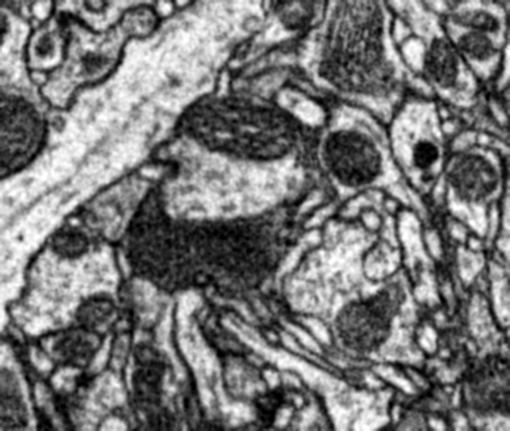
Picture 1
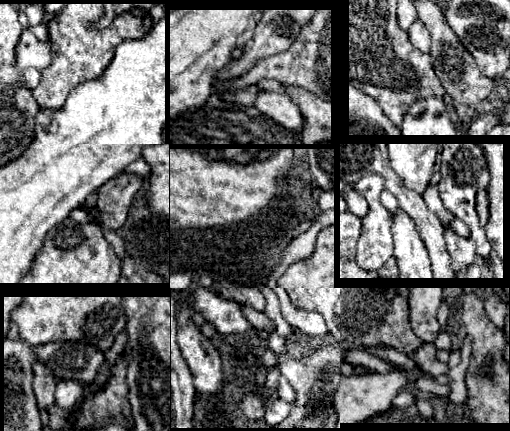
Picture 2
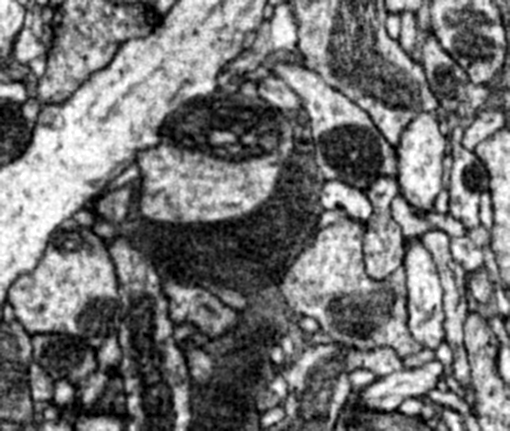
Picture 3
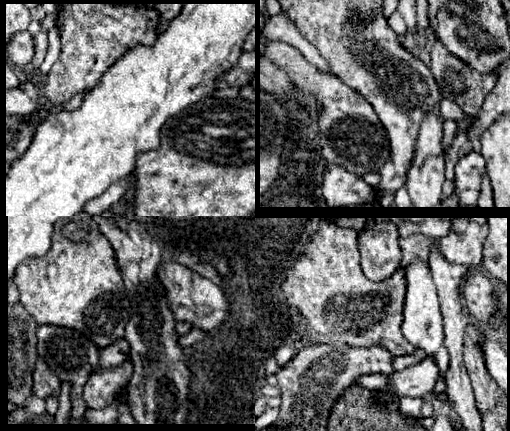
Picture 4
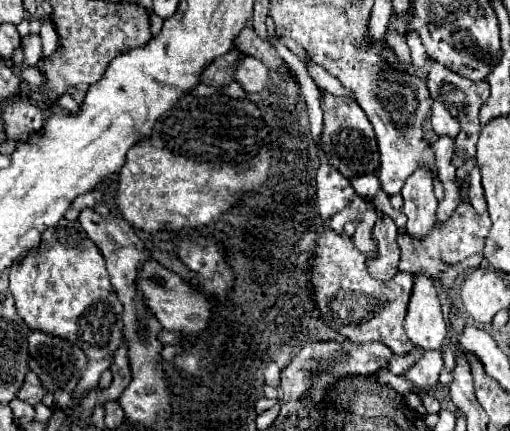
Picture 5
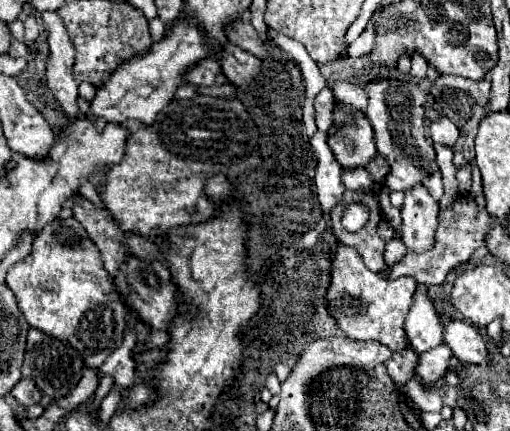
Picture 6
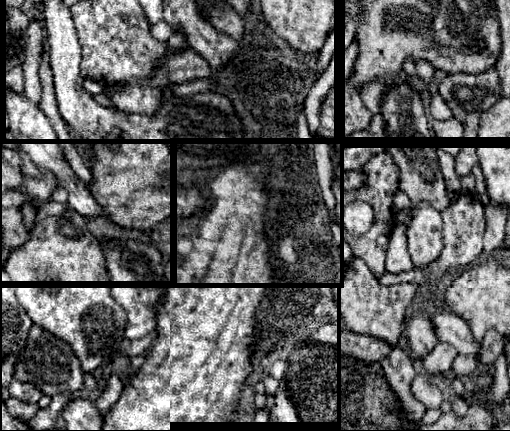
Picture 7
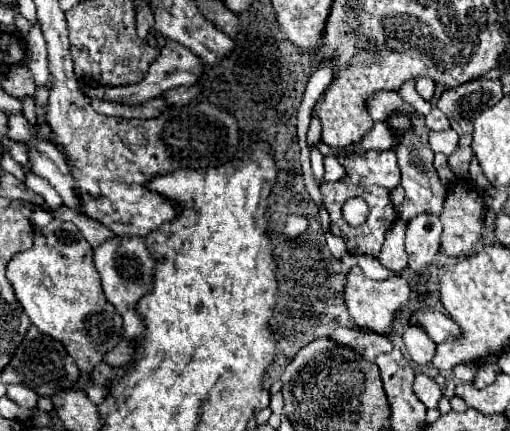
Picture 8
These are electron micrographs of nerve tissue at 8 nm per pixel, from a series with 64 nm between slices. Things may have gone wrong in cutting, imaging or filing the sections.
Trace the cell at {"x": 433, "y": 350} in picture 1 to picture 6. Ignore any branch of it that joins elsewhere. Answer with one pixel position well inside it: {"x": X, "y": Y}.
{"x": 423, "y": 325}

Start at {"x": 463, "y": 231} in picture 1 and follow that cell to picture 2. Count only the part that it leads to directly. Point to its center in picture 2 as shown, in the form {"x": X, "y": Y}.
{"x": 432, "y": 195}

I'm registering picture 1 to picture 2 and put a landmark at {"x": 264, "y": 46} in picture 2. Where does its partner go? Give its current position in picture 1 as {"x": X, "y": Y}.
{"x": 273, "y": 37}

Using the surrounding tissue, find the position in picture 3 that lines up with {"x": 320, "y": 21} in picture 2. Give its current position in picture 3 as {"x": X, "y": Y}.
{"x": 329, "y": 12}

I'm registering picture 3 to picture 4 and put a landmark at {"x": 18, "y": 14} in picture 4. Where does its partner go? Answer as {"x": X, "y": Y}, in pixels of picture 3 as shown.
{"x": 13, "y": 10}

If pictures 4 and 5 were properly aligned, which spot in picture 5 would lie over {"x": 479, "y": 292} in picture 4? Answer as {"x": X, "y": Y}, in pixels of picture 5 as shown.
{"x": 482, "y": 290}

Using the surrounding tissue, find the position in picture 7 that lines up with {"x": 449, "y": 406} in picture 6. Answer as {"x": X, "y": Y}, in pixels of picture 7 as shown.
{"x": 449, "y": 404}

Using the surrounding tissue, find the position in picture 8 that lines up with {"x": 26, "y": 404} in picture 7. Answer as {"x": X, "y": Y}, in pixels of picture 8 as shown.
{"x": 25, "y": 405}

